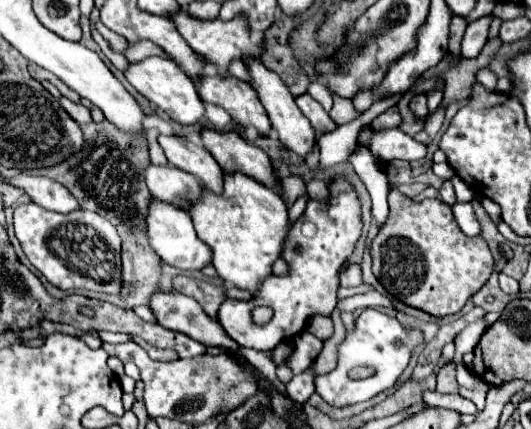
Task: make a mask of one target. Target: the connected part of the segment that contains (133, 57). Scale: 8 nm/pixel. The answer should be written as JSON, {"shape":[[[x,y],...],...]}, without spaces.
{"shape":[[[134,43],[134,45],[128,45],[128,51],[124,55],[126,55],[126,59],[130,63],[138,63],[138,61],[150,57],[150,55],[166,57],[166,53],[162,53],[162,49],[158,45],[154,45],[154,43]]]}

